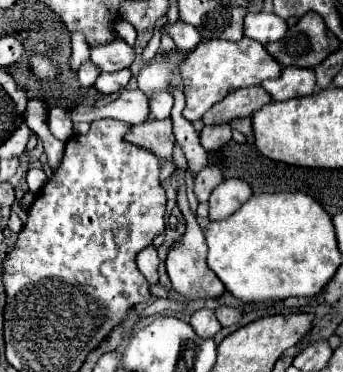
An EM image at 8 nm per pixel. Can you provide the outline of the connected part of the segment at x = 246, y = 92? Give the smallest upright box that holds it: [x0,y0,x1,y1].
[204,85,272,125]

